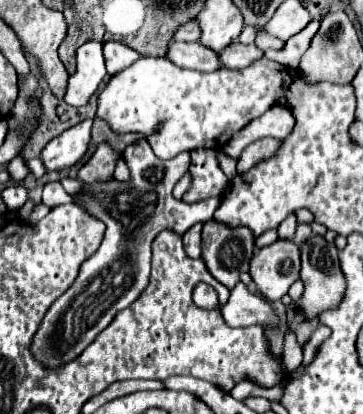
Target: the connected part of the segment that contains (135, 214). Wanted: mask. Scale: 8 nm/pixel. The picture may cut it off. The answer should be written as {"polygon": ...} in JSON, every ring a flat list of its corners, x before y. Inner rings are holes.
{"polygon":[[136,141,126,147,124,161,130,169,128,181,82,181,82,193,70,195,58,181,46,183,42,203,58,207,62,203,80,203,92,217,104,221,106,235,100,249,80,267,74,281,74,319,42,319,38,337,44,345,50,345,52,353,32,353,32,357,48,367,56,369,76,359,100,331,114,319,116,313,131,305,148,285,151,273,151,243,154,237,168,229,168,205,174,205,172,189,176,181,190,167,190,153,180,153,172,159,158,159,148,141],[54,355,54,359,52,359],[54,361,54,367,50,367]]}

